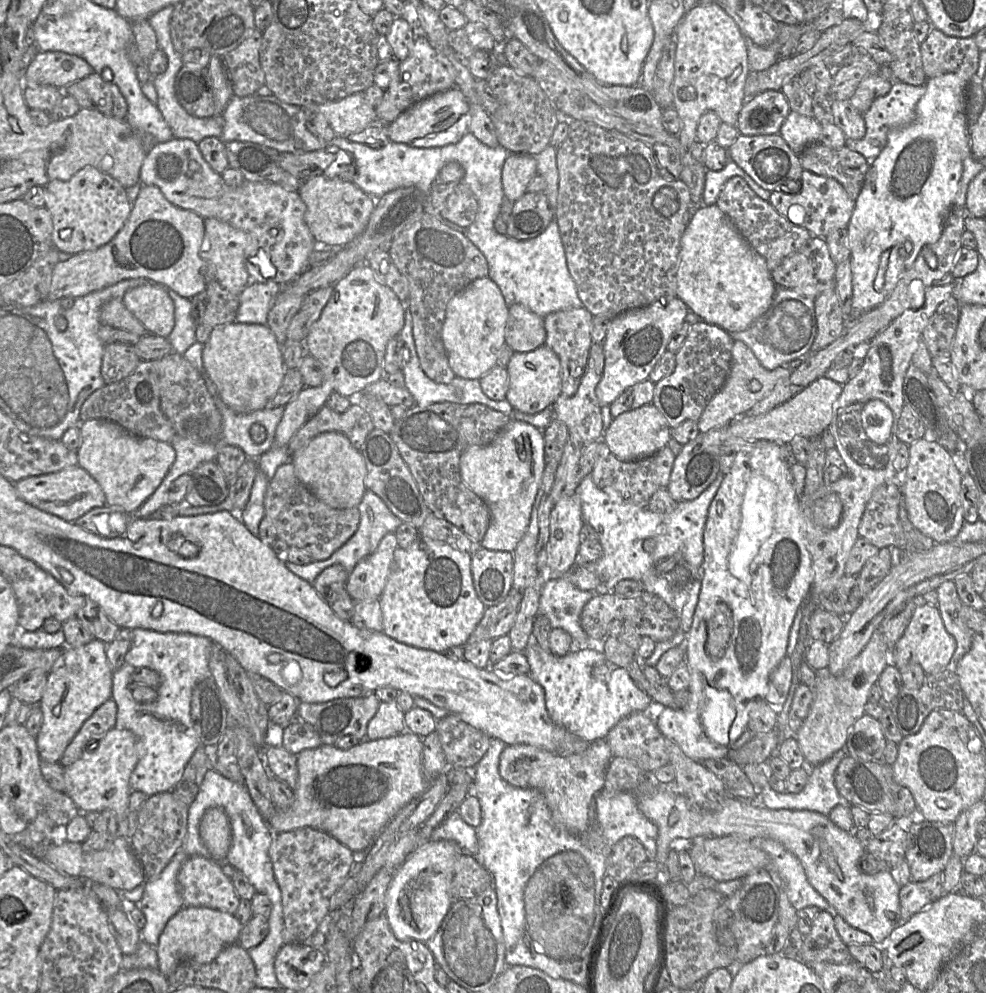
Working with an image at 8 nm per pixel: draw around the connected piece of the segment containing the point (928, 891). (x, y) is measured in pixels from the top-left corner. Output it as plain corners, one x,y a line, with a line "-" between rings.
943,871
934,874
925,881
910,881
901,887
899,891
899,926
938,900
943,894

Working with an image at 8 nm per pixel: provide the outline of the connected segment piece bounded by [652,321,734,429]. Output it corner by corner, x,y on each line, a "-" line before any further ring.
704,321
690,326
682,347
675,354
674,371
655,384
652,404
672,428
686,420
698,421
708,402
726,381
731,367
732,336
719,326

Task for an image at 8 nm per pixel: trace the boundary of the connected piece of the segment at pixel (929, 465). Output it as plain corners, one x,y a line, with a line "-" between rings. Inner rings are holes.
933,438
916,440
909,445
908,465
898,481
914,528
932,538
935,543
953,541
965,520
961,502
962,475
959,464
951,454

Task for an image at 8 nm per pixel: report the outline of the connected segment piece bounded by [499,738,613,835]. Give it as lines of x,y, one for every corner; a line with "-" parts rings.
605,738
590,742
584,752
571,755
559,755
527,744
507,745
500,755
499,774
512,786
538,790
544,796
556,824
574,834
584,835
589,829
589,805
604,788
605,773
612,758

